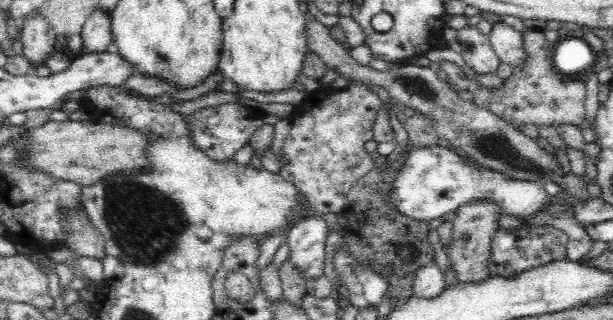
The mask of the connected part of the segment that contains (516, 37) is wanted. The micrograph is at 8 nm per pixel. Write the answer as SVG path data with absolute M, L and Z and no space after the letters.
M502 17L492 24L489 41L499 60L510 66L518 66L524 62L524 47L522 47L522 33L514 27L504 23Z

